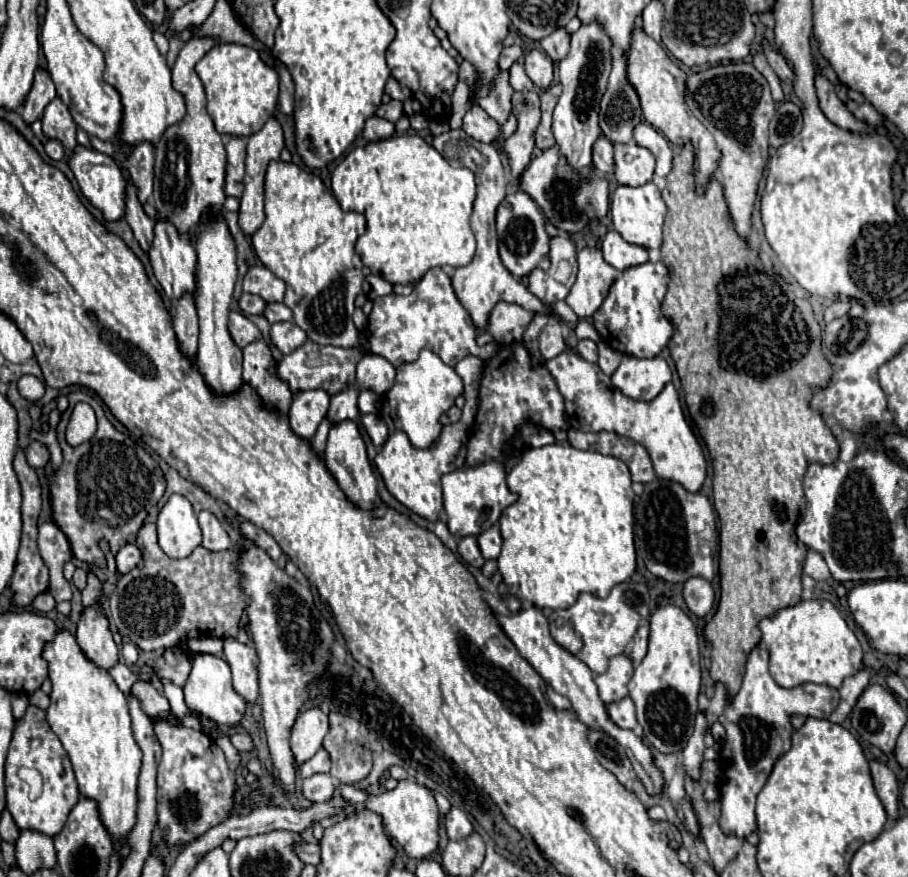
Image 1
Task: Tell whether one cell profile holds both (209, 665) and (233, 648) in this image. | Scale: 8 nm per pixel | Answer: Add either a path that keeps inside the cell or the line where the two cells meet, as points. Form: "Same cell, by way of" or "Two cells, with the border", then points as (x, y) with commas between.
Two cells, with the border (223, 656), (224, 660), (227, 660), (227, 663), (229, 664), (229, 667), (232, 671), (232, 684), (234, 690), (248, 703), (248, 705)

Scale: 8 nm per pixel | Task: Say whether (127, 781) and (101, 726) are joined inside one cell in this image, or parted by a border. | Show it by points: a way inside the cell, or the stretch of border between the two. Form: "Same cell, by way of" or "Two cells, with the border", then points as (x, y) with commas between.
Same cell, by way of (123, 768)

